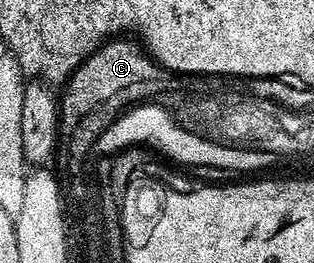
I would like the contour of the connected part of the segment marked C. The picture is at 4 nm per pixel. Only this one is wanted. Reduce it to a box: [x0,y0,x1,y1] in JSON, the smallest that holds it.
[58,36,171,135]

